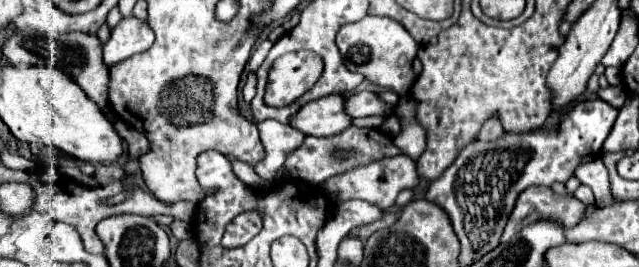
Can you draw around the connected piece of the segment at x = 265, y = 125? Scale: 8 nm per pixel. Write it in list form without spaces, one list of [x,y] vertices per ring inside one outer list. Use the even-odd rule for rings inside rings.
[[[274,119],[260,121],[258,131],[260,131],[260,141],[266,149],[266,157],[262,163],[256,165],[254,171],[266,181],[274,181],[274,173],[284,165],[288,153],[292,153],[294,149],[298,149],[298,145],[302,145],[304,135]]]

